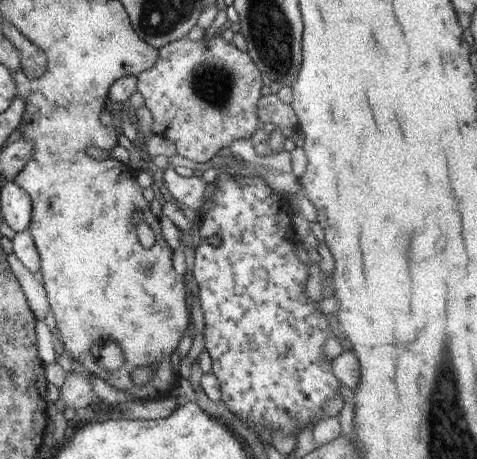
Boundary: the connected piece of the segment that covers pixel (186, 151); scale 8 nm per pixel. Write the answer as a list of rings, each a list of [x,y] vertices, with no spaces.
[[[214,34],[211,38],[202,37],[199,41],[192,41],[188,37],[171,42],[162,48],[159,48],[159,59],[157,63],[150,69],[141,72],[137,77],[137,90],[144,97],[145,107],[151,112],[152,126],[151,131],[154,135],[162,135],[167,137],[172,144],[175,144],[175,149],[178,155],[185,159],[191,160],[196,164],[206,164],[212,160],[221,148],[229,146],[234,139],[248,139],[259,128],[259,118],[257,117],[257,102],[262,94],[262,75],[256,64],[247,52],[238,49],[234,43],[226,42],[219,34]]]

